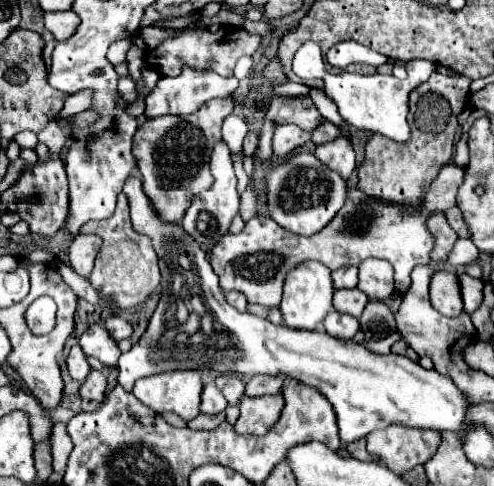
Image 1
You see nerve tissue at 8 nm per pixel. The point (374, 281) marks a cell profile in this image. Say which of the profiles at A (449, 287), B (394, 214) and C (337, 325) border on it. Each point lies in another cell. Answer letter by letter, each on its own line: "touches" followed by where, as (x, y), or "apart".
A: apart
B: touches (389, 264)
C: apart

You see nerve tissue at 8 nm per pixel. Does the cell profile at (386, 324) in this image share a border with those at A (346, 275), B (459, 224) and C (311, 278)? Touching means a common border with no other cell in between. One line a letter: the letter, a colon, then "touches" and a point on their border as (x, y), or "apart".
A: apart
B: apart
C: apart

